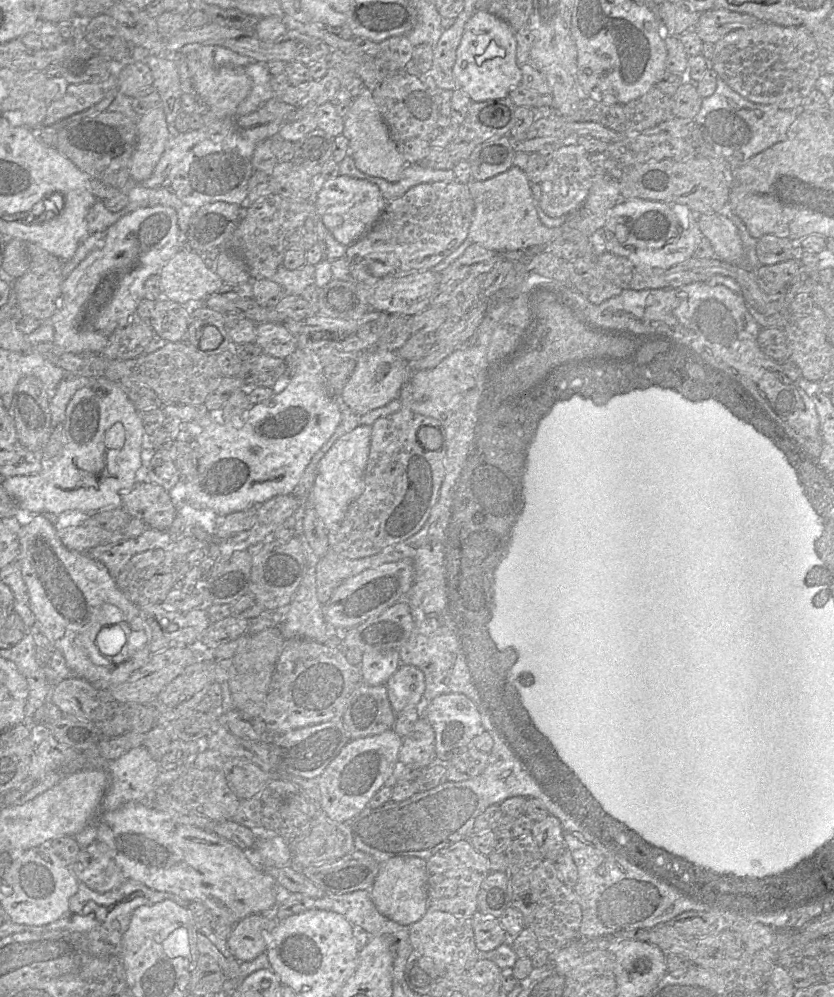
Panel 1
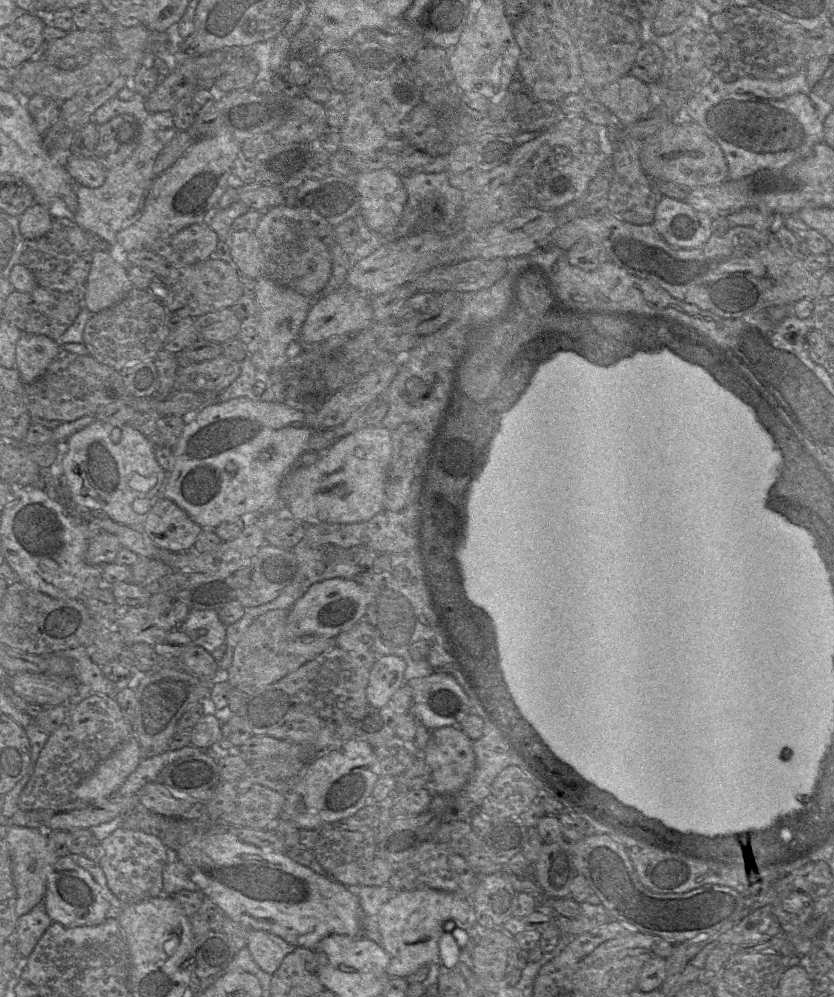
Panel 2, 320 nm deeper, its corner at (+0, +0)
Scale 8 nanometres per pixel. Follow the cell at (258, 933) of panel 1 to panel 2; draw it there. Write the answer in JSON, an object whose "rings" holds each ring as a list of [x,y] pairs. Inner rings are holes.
{"rings":[[[250,929],[246,947],[256,964],[271,975],[279,969],[284,958],[297,948],[278,935],[255,929]]]}

